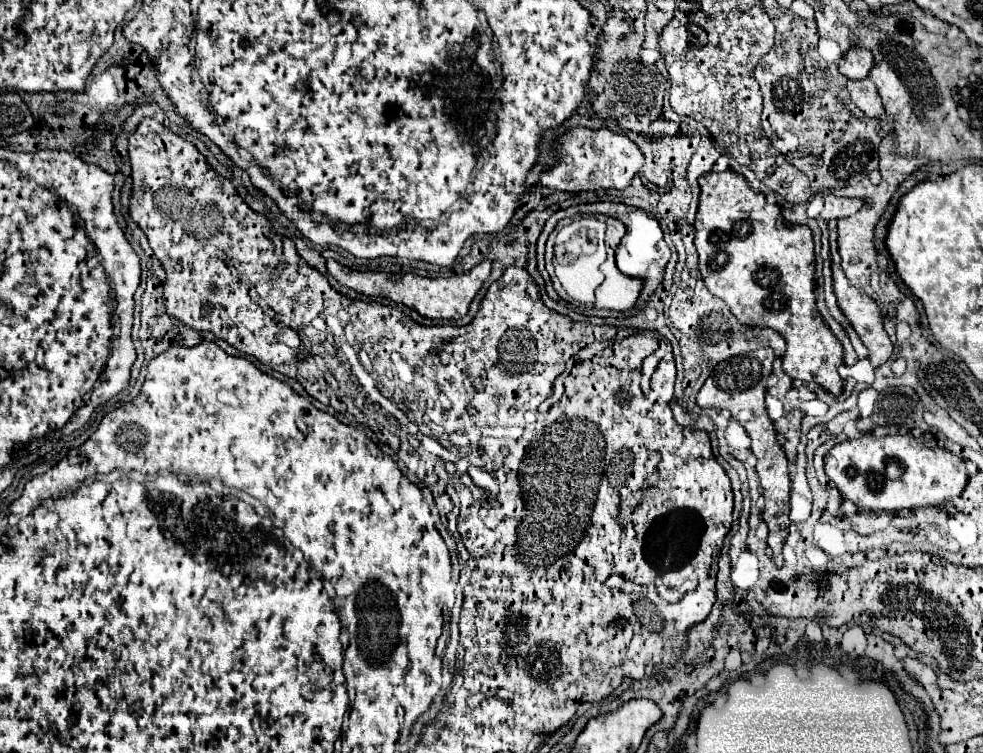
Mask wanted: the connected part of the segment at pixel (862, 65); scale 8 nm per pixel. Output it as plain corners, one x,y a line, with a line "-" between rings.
859,46
845,52
845,56
839,62
839,72
851,80
861,80
861,78
867,78
871,64
873,64
871,52

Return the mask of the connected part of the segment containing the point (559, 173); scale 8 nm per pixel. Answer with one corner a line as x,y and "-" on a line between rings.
577,126
565,134
559,134
557,140
561,140
559,160
555,166
551,166
539,176
541,186
551,190
563,190
563,192
583,192
597,188
623,190
625,186
629,186
633,176
643,166
643,154
637,148
637,144
631,142
627,136
621,136
607,128
593,130

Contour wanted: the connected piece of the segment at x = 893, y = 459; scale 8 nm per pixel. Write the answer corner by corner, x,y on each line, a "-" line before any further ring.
863,434
855,440
835,444
825,454
825,472
837,484
843,498
851,500
861,510
887,510
937,506
961,496
967,486
965,460
911,434
881,436

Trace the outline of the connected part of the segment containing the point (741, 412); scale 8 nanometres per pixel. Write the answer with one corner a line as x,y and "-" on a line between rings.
761,348
747,354
733,356
725,362
721,362
711,376
705,380
703,388
699,390
697,404
703,408
719,408
727,410
731,418
735,418
749,434
751,438
751,452
757,458
757,474
761,478
763,496
765,496
765,508
763,508
763,520
769,526
767,544
773,550
773,560
777,566
783,564
783,542
789,534
789,470
787,470
787,456
785,450
777,442
777,432
773,420
767,416
765,410
765,392
767,392
767,376
771,374
773,364
773,350

